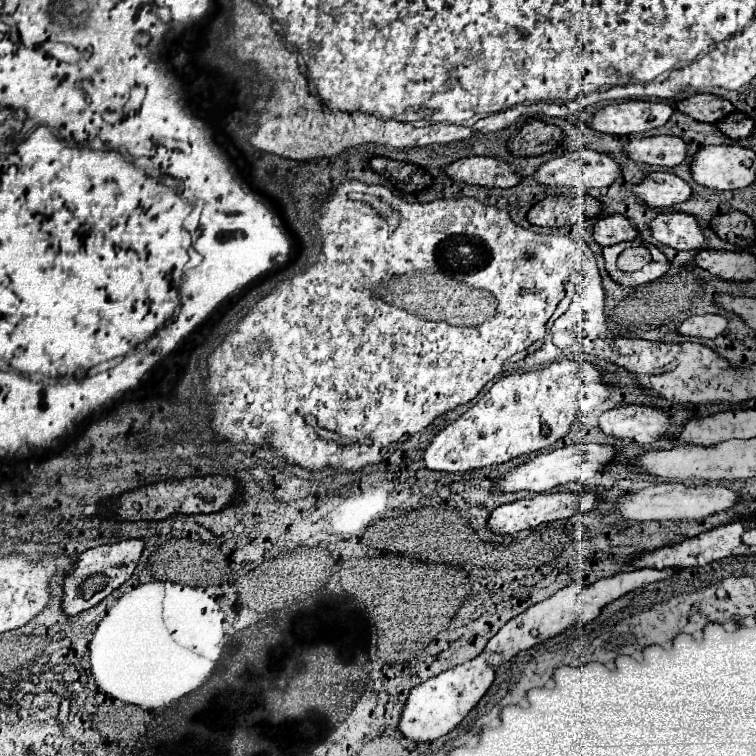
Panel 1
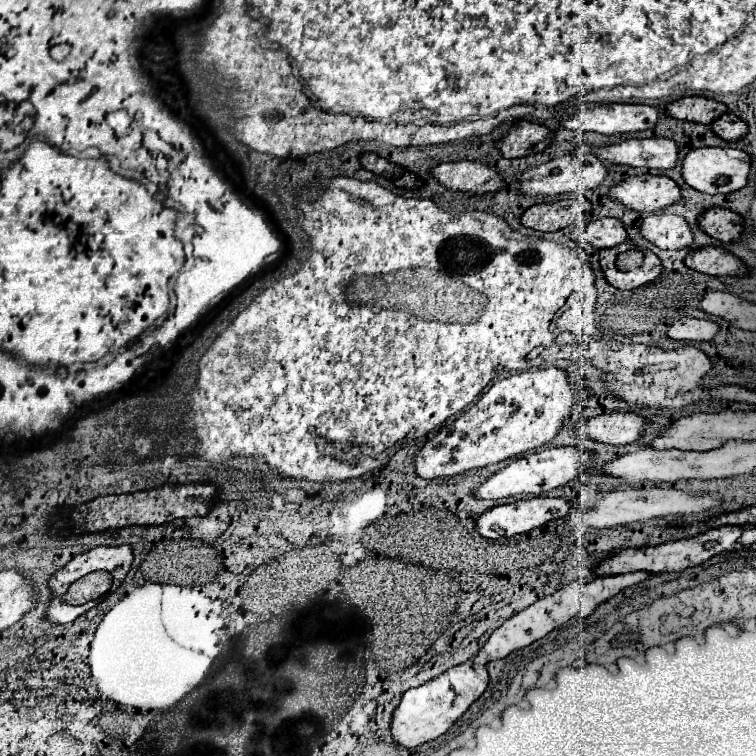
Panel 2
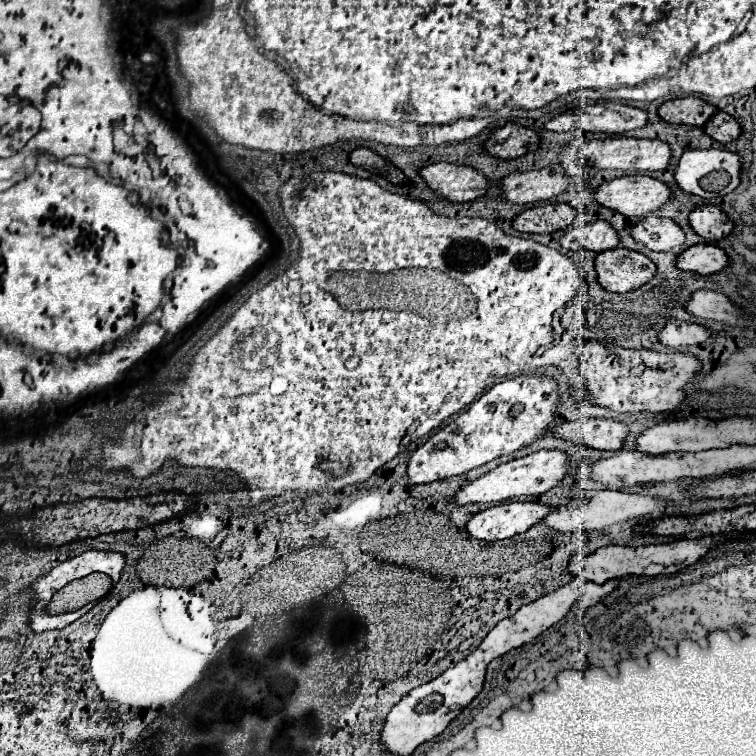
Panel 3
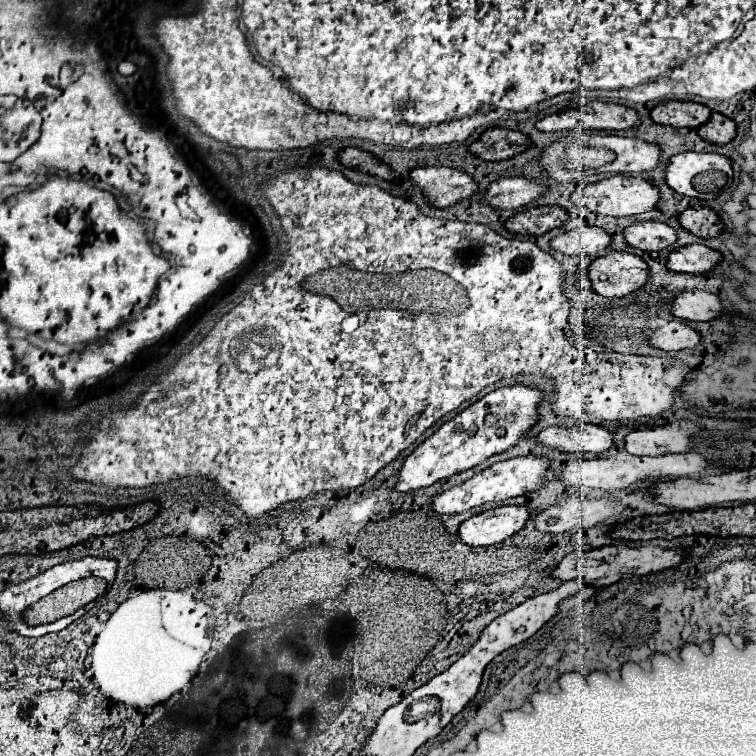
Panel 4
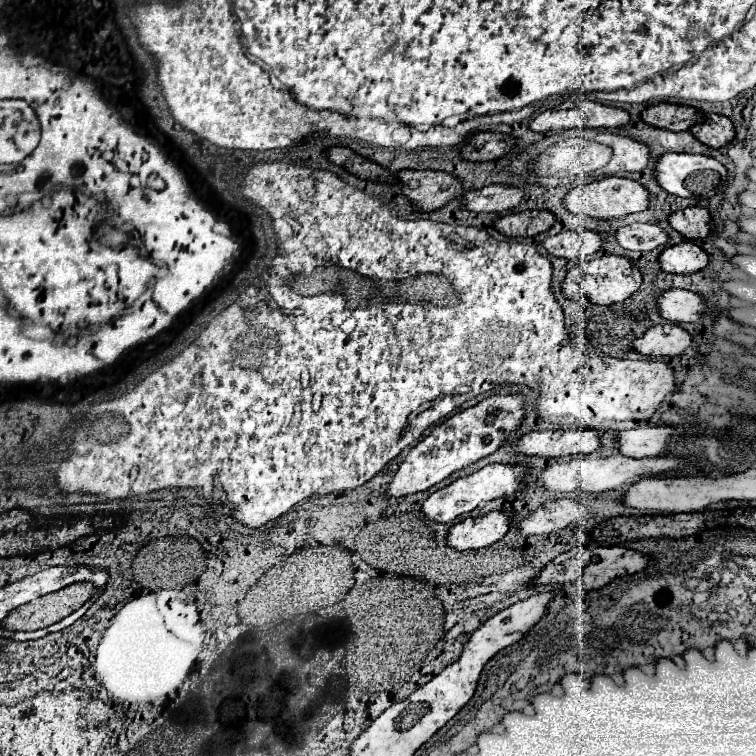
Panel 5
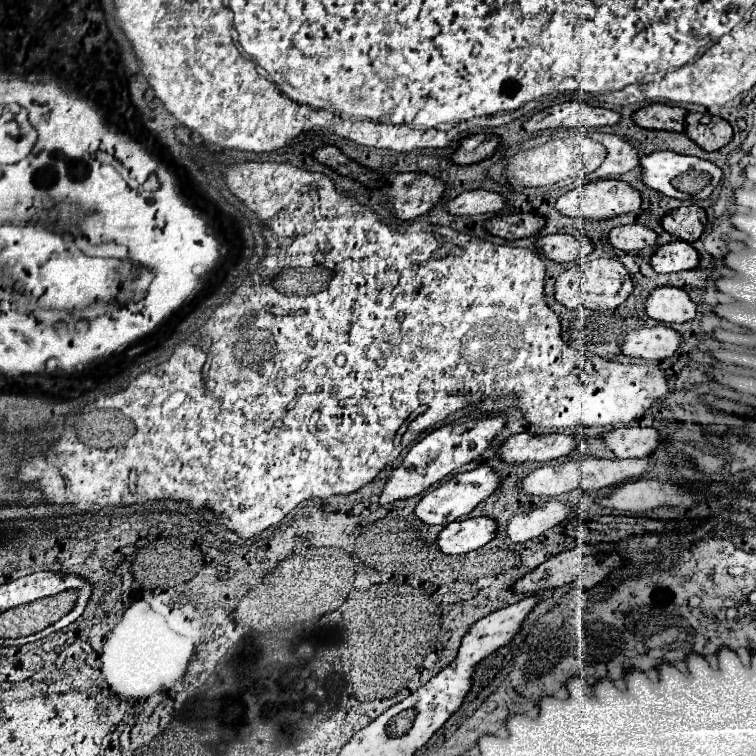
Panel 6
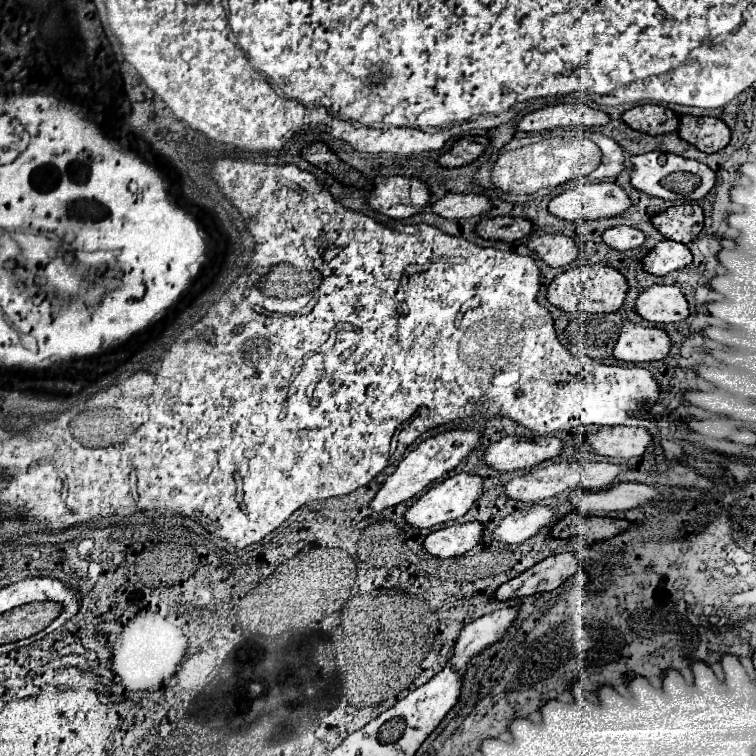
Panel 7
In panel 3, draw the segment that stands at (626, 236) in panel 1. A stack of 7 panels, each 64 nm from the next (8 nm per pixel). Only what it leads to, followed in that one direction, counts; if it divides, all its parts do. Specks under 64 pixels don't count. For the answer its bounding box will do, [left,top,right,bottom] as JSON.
[560,220,620,252]

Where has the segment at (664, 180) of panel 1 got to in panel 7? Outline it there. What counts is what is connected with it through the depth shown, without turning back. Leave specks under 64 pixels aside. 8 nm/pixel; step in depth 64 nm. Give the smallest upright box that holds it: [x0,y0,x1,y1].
[548,182,632,220]

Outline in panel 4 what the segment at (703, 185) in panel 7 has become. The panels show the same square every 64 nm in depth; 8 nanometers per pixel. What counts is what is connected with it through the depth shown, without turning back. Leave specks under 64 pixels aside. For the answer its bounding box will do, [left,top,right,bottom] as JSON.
[666,152,734,200]

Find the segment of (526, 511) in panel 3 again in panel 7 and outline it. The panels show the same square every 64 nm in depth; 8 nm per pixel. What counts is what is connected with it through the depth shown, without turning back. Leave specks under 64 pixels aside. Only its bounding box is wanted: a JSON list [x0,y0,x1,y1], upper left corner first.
[424,522,484,558]

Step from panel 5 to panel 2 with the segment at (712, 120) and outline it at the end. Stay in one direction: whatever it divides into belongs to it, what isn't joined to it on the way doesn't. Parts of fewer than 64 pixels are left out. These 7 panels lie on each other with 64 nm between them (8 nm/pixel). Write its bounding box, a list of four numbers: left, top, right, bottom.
[710,112,748,142]

